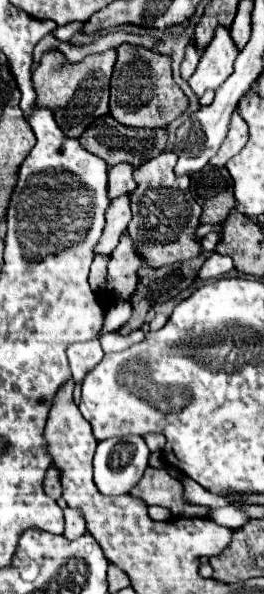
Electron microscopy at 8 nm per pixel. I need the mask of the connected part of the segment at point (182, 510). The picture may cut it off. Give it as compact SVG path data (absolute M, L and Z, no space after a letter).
M147 468L143 478L135 484L131 494L143 498L149 506L167 506L173 516L207 516L211 510L203 506L189 506L183 502L183 486L167 468Z

